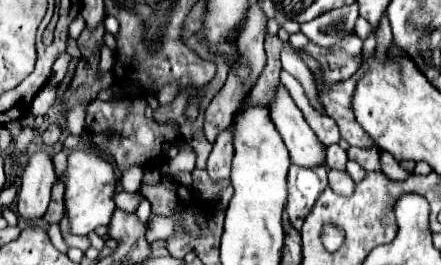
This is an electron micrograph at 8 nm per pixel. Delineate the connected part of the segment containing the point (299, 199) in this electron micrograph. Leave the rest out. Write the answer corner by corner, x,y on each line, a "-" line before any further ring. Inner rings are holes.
290,166
288,170
288,218
292,226
300,232
312,206
328,186
326,168
300,170
300,166

